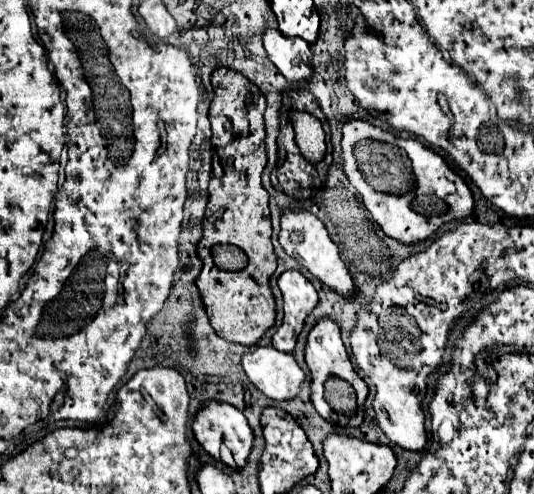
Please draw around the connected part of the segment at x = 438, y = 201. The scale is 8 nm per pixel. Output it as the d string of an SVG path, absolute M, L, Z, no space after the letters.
M354 119L342 127L344 173L362 195L374 221L392 239L416 245L436 233L444 223L474 213L470 187L446 161L418 139L398 139L366 121Z

